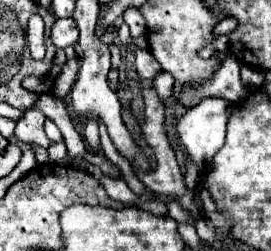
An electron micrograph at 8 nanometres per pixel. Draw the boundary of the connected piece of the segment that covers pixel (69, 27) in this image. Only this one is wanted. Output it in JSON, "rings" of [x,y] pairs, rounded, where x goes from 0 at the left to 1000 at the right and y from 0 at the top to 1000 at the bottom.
{"rings":[[[269,68],[203,84],[203,100],[188,116],[188,163],[203,187],[240,195],[240,187],[269,179],[284,155],[292,155],[292,116],[284,116],[284,92]]]}

